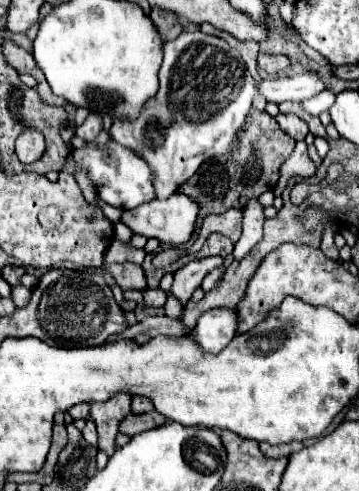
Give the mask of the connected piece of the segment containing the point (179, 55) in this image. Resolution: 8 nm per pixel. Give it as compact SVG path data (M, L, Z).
M184 32L176 40L164 44L158 94L144 104L134 122L116 120L110 132L116 142L132 148L132 152L148 162L156 198L164 200L170 198L206 158L230 152L250 112L254 90L262 92L266 100L280 104L284 100L300 102L312 98L326 90L326 84L316 72L268 78L268 82L256 84L242 58L234 58L230 46L222 38L202 32Z

